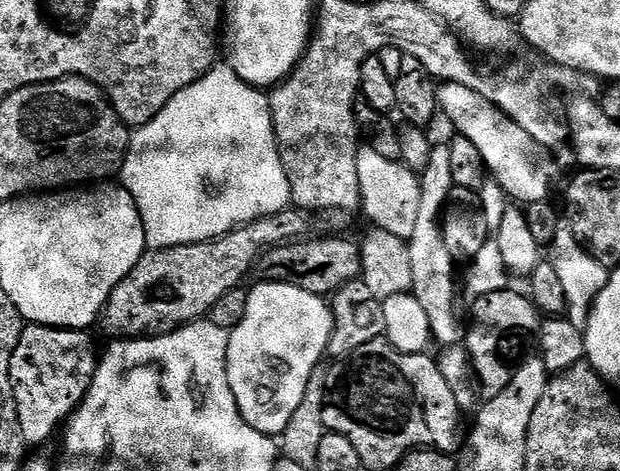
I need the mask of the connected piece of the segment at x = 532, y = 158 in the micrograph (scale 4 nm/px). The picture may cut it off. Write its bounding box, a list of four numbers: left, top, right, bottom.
[436,83,555,206]

